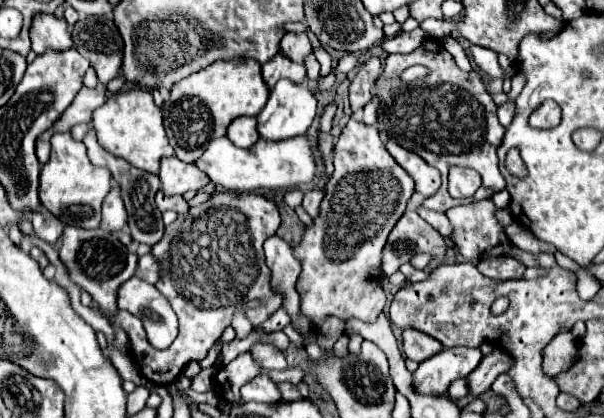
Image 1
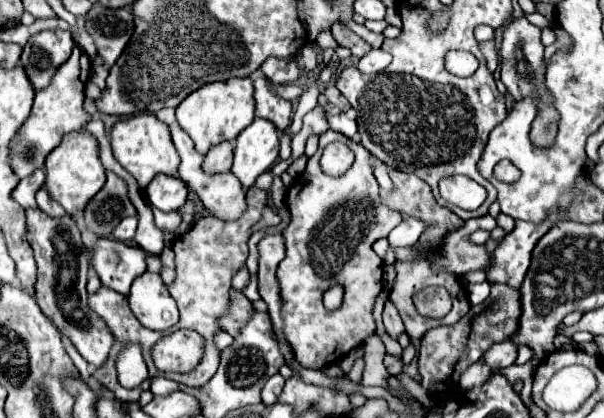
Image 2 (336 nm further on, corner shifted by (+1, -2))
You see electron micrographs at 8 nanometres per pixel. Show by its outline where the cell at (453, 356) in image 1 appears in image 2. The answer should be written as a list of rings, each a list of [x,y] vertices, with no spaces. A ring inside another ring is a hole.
[[[502,341],[502,343],[494,343],[484,355],[482,355],[482,363],[488,365],[492,371],[500,371],[508,365],[512,365],[516,359],[516,347],[510,341]]]

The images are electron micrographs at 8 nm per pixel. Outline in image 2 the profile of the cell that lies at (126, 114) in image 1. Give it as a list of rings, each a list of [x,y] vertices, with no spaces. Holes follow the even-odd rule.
[[[138,113],[126,119],[120,119],[114,123],[110,131],[110,141],[112,141],[112,151],[118,163],[136,177],[138,185],[144,189],[154,175],[166,173],[166,175],[176,175],[178,165],[180,165],[180,155],[172,143],[170,129],[166,123],[162,123],[156,115],[152,113]]]

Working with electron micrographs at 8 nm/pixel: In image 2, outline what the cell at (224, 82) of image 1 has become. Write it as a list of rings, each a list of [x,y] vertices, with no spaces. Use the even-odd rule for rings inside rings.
[[[230,77],[224,83],[208,83],[206,87],[200,87],[198,91],[190,93],[176,107],[176,119],[180,127],[194,141],[196,151],[206,155],[212,145],[218,145],[222,141],[234,141],[240,135],[240,131],[254,121],[254,107],[256,107],[256,101],[254,101],[252,79]]]

